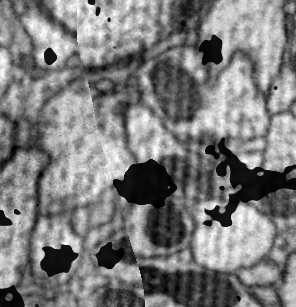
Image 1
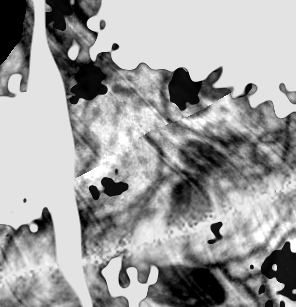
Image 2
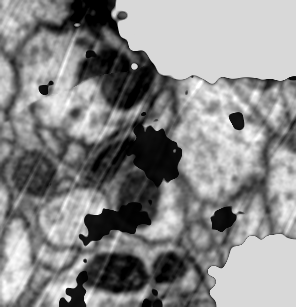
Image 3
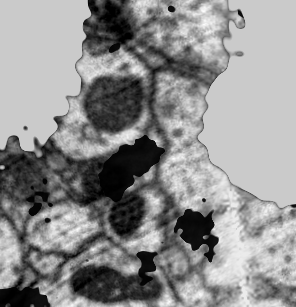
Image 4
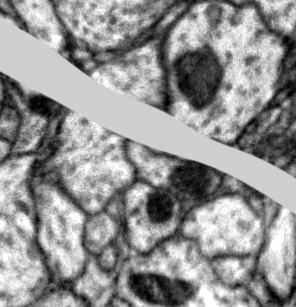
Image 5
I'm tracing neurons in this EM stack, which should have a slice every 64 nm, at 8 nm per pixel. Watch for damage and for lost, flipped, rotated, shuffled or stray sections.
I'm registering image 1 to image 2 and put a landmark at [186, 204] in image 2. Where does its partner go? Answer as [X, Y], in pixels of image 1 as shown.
[162, 219]

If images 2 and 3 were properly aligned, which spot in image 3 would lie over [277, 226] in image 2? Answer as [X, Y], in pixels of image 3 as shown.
[36, 218]

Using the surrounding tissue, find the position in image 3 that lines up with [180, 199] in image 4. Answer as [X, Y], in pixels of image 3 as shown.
[194, 179]

